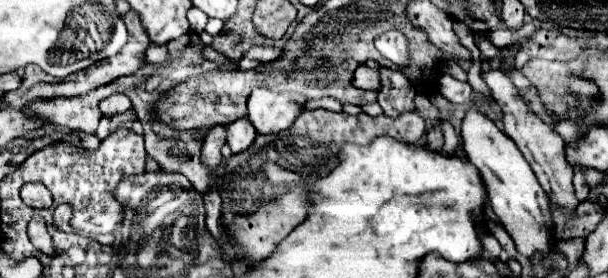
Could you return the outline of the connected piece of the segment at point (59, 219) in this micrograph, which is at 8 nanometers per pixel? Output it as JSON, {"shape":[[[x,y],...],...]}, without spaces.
{"shape":[[[61,204],[56,210],[54,210],[53,214],[53,224],[60,230],[67,234],[67,228],[73,230],[69,225],[69,221],[72,217],[72,207],[69,204]]]}

